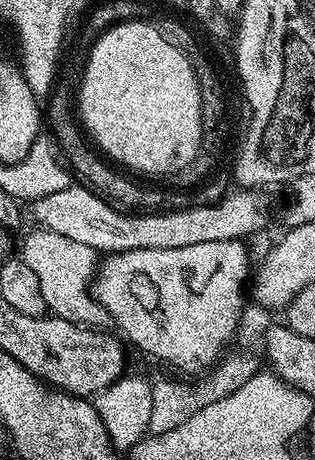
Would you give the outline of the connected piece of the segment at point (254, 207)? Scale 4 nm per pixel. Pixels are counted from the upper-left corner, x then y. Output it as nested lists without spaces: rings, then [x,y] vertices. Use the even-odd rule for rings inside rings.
[[[72,186],[34,201],[30,208],[40,229],[81,242],[98,254],[110,254],[125,250],[177,250],[177,246],[198,246],[201,242],[250,238],[268,227],[267,204],[259,196],[262,195],[255,190],[231,190],[216,204],[132,214],[106,204],[89,188]]]

